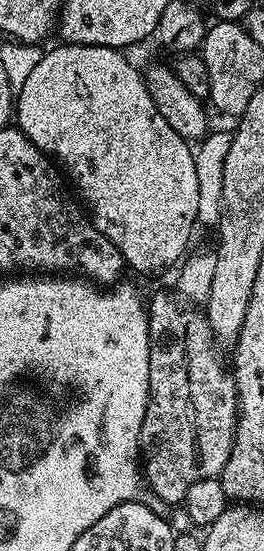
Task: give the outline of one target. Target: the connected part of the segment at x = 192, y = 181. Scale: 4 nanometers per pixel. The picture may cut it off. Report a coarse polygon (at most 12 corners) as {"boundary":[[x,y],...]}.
{"boundary":[[114,47],[40,54],[17,126],[130,270],[188,254],[192,144]]}

